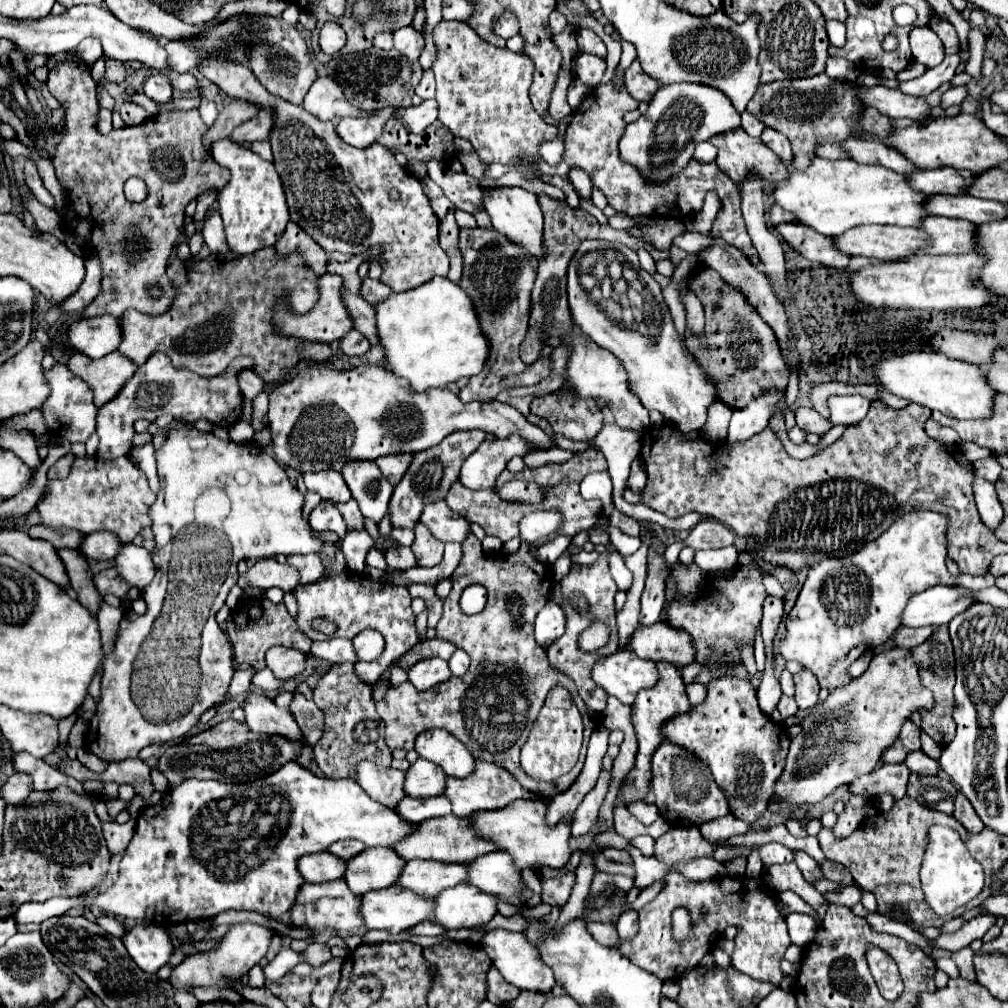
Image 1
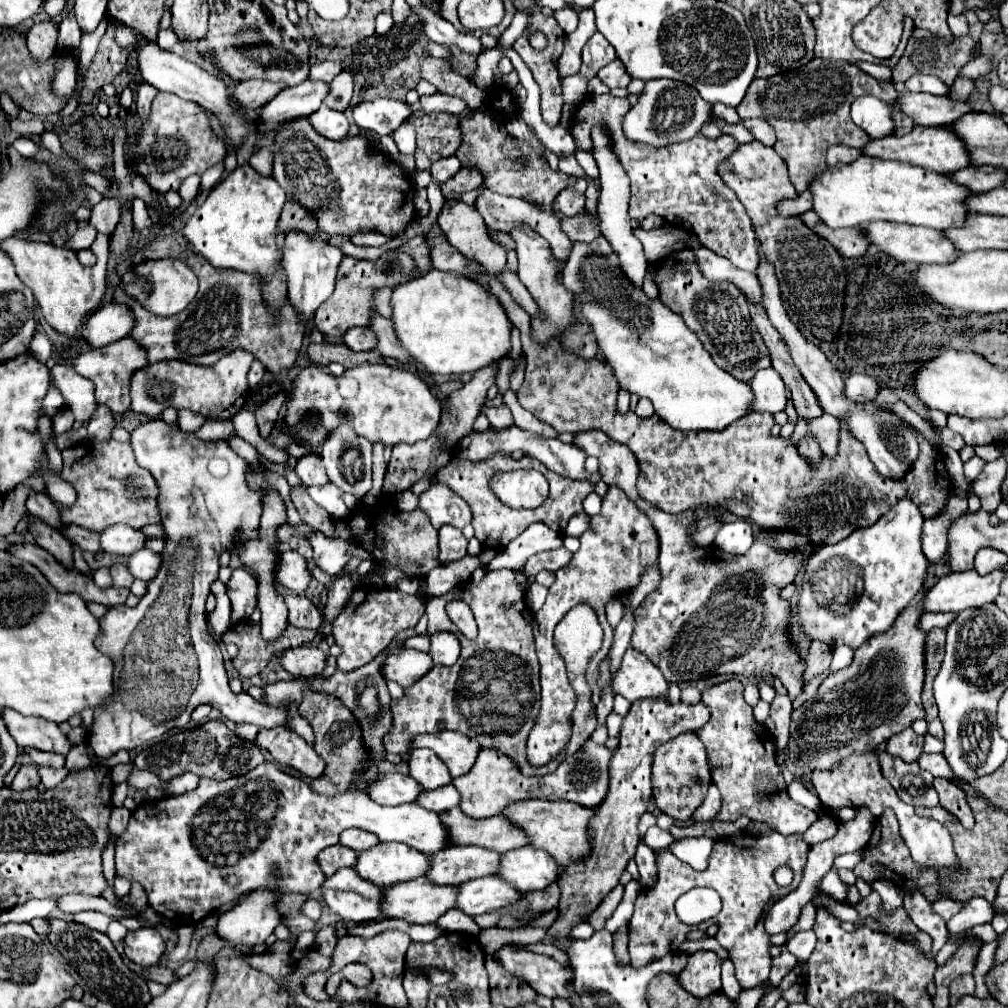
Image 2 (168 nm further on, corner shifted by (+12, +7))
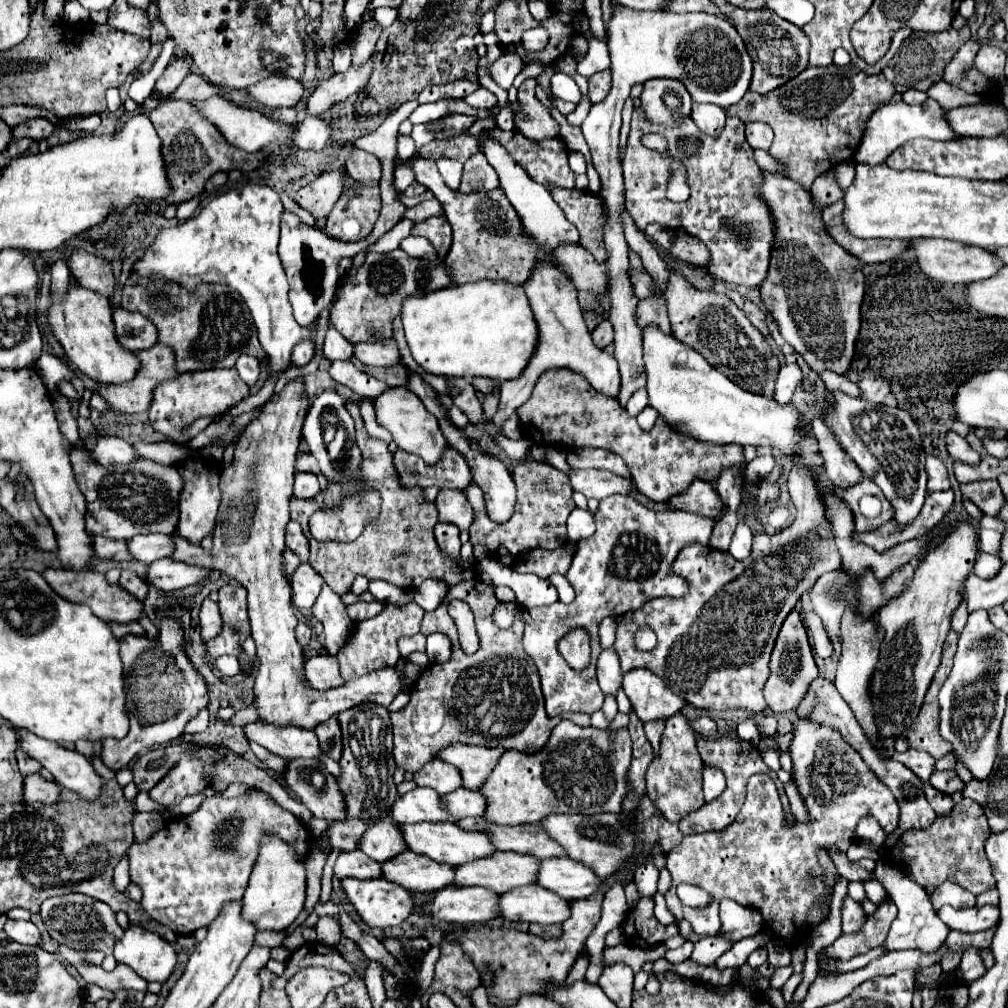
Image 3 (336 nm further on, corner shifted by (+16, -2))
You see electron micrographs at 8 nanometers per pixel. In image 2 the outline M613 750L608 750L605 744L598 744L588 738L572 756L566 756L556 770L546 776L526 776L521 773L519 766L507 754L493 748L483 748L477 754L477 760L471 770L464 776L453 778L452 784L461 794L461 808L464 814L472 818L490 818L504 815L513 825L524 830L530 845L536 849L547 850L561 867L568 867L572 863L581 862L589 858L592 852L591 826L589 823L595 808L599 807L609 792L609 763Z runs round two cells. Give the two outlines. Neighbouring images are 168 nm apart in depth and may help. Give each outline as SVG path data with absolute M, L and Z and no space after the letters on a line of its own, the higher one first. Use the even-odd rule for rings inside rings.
M588 738L580 745L580 748L572 756L566 756L556 770L546 776L526 776L521 773L519 766L512 761L507 754L501 753L501 750L493 748L483 748L477 754L477 760L471 770L464 776L453 778L452 784L456 786L461 794L461 808L464 814L472 818L490 818L491 816L503 815L505 807L513 802L524 801L524 799L543 799L550 801L570 801L587 806L587 808L599 807L605 800L605 795L609 792L609 763L613 755L613 750L608 750L605 744L598 744Z
M543 799L513 802L512 805L505 807L503 813L509 822L524 830L530 845L536 849L547 850L561 867L568 867L572 863L581 862L581 859L589 858L592 852L589 823L595 814L595 808L580 806L576 802Z

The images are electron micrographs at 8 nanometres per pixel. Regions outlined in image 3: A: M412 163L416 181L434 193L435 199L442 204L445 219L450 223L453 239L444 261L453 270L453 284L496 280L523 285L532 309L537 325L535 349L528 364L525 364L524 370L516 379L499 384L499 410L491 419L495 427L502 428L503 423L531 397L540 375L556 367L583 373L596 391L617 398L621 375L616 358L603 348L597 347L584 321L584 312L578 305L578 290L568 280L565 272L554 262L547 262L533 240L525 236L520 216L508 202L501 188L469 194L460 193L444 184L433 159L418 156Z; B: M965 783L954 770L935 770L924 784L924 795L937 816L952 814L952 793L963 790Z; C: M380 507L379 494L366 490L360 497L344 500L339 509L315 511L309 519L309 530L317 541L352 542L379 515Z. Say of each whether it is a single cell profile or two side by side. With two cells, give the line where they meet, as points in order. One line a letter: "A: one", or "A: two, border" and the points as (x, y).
A: two, border (542, 257), (534, 263), (523, 284)
B: two, border (929, 781), (937, 790), (941, 790), (950, 796)
C: one

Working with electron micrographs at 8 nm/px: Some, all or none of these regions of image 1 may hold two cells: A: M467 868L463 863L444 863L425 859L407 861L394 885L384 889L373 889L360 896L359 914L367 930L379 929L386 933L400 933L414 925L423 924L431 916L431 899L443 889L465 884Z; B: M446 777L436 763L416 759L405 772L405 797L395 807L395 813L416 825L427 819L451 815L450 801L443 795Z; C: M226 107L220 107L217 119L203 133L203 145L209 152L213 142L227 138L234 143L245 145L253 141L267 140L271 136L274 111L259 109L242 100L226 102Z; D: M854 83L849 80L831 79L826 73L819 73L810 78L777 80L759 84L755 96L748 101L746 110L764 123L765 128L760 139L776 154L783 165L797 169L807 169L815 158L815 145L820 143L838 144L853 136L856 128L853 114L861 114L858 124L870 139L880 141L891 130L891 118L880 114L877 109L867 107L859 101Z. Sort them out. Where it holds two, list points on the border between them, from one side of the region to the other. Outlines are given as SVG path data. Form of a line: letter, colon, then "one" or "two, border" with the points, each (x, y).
A: two, border (395, 884), (402, 888), (410, 889), (416, 895), (430, 899)
B: two, border (442, 794), (426, 797), (405, 796)
C: two, border (260, 111), (250, 119), (238, 124), (227, 137)
D: two, border (765, 127), (779, 130), (789, 141), (792, 154), (790, 166)

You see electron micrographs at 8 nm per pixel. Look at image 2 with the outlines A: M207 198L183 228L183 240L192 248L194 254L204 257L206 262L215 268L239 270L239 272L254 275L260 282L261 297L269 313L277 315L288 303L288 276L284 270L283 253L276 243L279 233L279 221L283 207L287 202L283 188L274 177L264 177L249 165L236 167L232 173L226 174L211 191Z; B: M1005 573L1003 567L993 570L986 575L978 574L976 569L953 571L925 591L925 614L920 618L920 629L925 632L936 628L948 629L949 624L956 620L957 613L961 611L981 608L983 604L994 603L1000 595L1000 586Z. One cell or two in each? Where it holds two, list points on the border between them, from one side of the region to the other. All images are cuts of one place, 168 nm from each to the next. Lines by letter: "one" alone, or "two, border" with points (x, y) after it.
A: one
B: two, border (925, 612), (941, 612), (956, 613)

